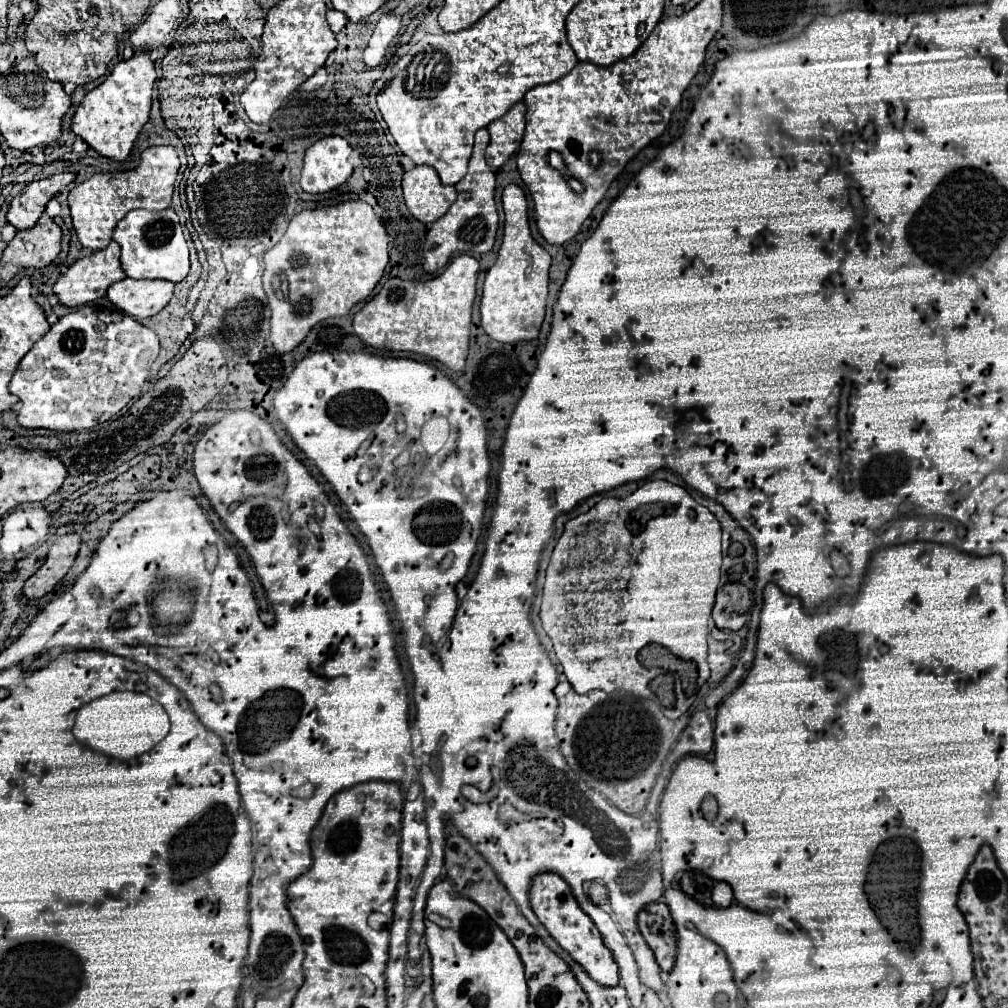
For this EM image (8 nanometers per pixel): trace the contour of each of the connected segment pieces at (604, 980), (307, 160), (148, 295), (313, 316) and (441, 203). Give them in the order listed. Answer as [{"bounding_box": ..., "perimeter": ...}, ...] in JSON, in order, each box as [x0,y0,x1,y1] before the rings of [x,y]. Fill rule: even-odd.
[{"bounding_box":[531,872,619,986],"perimeter":[[[545,872],[545,874],[539,874],[533,878],[531,908],[537,914],[539,922],[547,928],[547,932],[559,942],[559,946],[563,950],[567,950],[575,958],[575,962],[579,962],[583,966],[583,970],[589,974],[589,978],[593,978],[597,984],[603,984],[603,986],[619,984],[619,968],[613,960],[613,952],[607,946],[603,946],[603,938],[601,938],[599,930],[595,928],[593,920],[579,908],[571,888],[563,882],[561,876]]]},{"bounding_box":[301,136,353,194],"perimeter":[[[325,136],[313,142],[303,156],[301,188],[311,194],[329,192],[353,174],[349,164],[351,146],[341,136]]]},{"bounding_box":[107,278,173,318],"perimeter":[[[123,278],[107,290],[107,298],[133,318],[149,318],[161,312],[173,294],[173,282]]]},{"bounding_box":[263,200,389,352],"perimeter":[[[349,200],[335,206],[323,206],[315,210],[303,210],[289,222],[283,238],[265,252],[263,288],[271,308],[271,344],[277,352],[291,352],[307,332],[325,318],[345,316],[349,310],[365,300],[389,264],[389,240],[381,220],[373,208],[363,200]]]},{"bounding_box":[403,166,457,224],"perimeter":[[[415,166],[403,174],[403,196],[409,212],[423,224],[441,218],[457,198],[455,188],[443,186],[429,166]]]}]

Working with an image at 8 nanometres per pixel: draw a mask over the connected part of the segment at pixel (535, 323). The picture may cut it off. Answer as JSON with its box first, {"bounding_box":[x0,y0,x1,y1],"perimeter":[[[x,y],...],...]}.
{"bounding_box":[481,184,551,342],"perimeter":[[[509,184],[503,190],[503,242],[497,252],[495,264],[487,270],[481,298],[481,326],[497,342],[521,342],[539,336],[545,304],[547,304],[547,284],[551,256],[531,238],[527,222],[527,200],[519,186]]]}

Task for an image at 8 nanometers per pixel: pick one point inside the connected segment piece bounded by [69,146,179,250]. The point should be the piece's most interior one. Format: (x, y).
(97, 204)

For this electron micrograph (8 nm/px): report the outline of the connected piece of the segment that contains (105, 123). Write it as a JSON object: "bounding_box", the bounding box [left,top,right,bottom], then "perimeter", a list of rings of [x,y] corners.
{"bounding_box":[71,52,155,160],"perimeter":[[[147,52],[117,62],[111,74],[97,88],[87,92],[79,102],[71,120],[71,130],[75,132],[75,136],[83,138],[95,152],[111,160],[125,160],[137,134],[149,120],[155,78],[155,66]]]}

